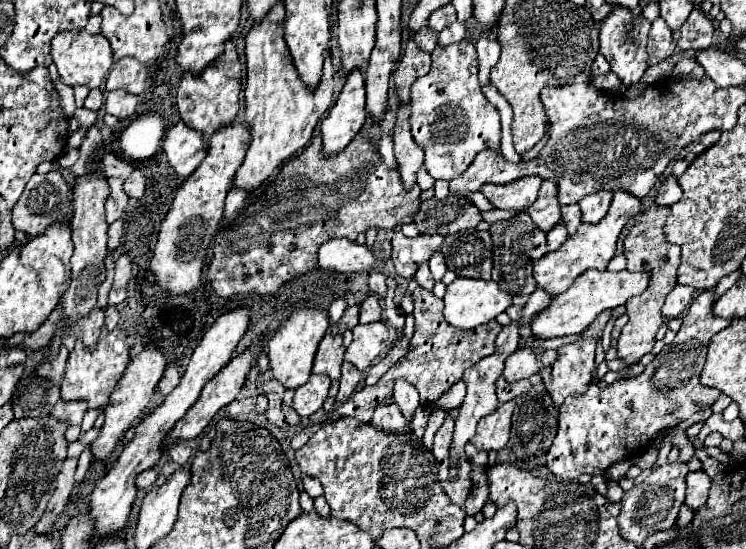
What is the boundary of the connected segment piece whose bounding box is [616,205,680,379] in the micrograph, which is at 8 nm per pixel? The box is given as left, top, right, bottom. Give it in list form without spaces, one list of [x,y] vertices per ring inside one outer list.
[[[650,205],[632,221],[628,235],[624,237],[624,257],[628,259],[626,269],[628,271],[646,271],[650,275],[650,285],[640,297],[632,297],[626,303],[626,315],[630,317],[630,323],[626,323],[626,327],[622,329],[622,333],[618,337],[618,343],[616,343],[616,351],[622,361],[622,367],[618,371],[618,379],[626,379],[628,369],[632,365],[640,363],[640,359],[652,351],[654,341],[656,341],[656,333],[658,333],[660,325],[664,323],[660,309],[664,305],[666,295],[676,287],[676,269],[680,265],[680,247],[668,243],[662,233],[666,215],[668,215],[668,207]]]

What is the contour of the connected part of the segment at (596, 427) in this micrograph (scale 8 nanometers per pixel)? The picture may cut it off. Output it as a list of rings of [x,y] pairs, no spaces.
[[[702,291],[692,301],[692,305],[684,317],[682,329],[676,333],[674,341],[670,345],[666,345],[662,349],[662,353],[658,353],[654,357],[654,361],[646,367],[646,371],[642,375],[632,377],[628,381],[616,381],[608,389],[600,389],[598,385],[590,385],[590,389],[584,395],[568,397],[564,401],[564,405],[560,407],[560,417],[558,417],[558,433],[554,437],[550,451],[546,453],[546,461],[548,461],[546,465],[556,477],[578,479],[582,473],[602,475],[610,465],[614,465],[616,461],[620,461],[622,457],[628,455],[628,449],[624,445],[646,447],[660,429],[664,429],[666,425],[674,423],[674,421],[688,419],[690,415],[694,415],[698,411],[698,405],[702,405],[702,403],[712,405],[718,399],[720,391],[700,385],[700,371],[706,361],[708,341],[712,335],[716,335],[718,331],[722,331],[730,325],[730,319],[722,319],[712,313],[714,301],[716,301],[714,291]]]

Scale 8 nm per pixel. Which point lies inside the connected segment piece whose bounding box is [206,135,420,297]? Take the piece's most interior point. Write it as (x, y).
(314, 198)

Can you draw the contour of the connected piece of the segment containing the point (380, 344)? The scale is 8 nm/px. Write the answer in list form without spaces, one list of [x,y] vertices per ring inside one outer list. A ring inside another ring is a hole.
[[[368,323],[368,325],[356,325],[354,329],[354,341],[346,349],[346,361],[350,361],[356,369],[366,371],[374,359],[386,351],[390,329],[386,323]]]

